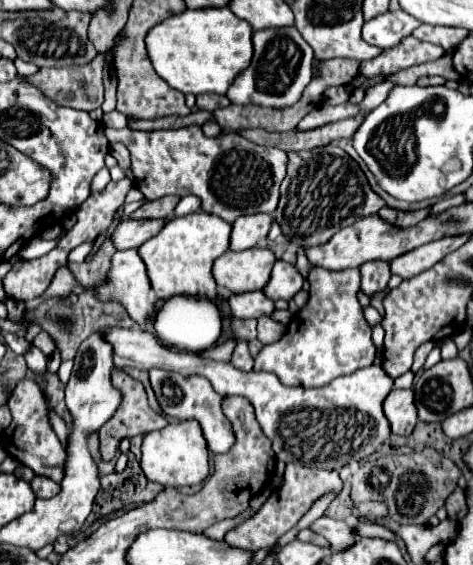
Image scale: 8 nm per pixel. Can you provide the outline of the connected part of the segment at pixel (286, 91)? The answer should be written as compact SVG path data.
M296 27L254 31L252 41L254 41L252 63L244 73L236 77L226 97L234 105L260 105L272 109L292 107L302 97L304 87L312 79L312 61L314 61L312 47L308 47L308 43L300 35L300 31L296 31Z

